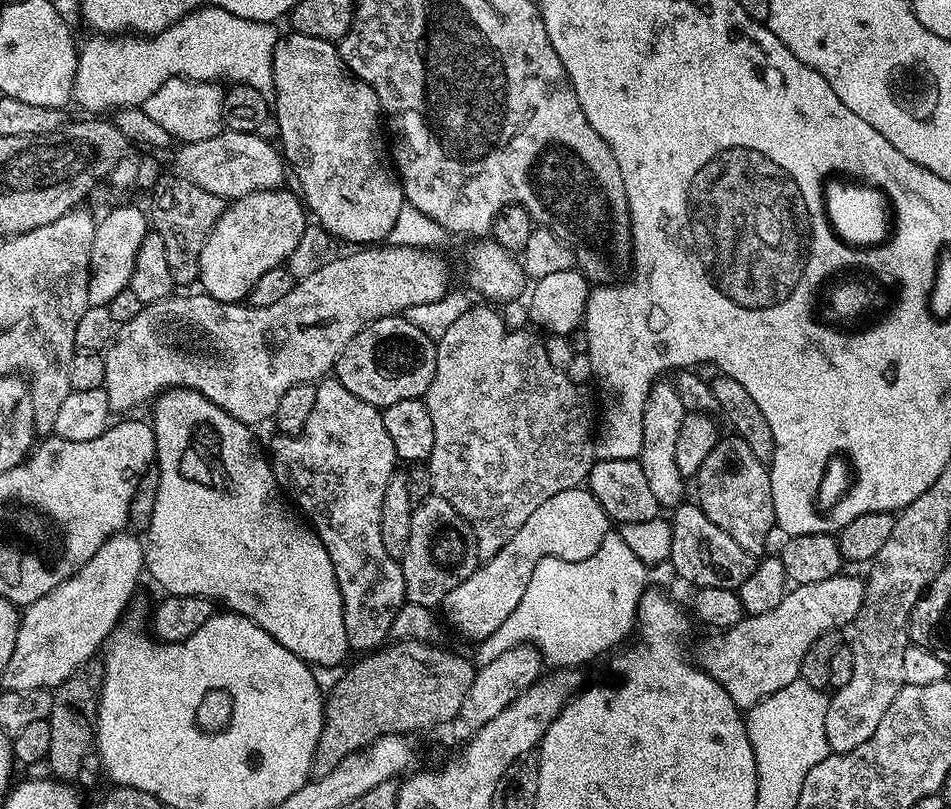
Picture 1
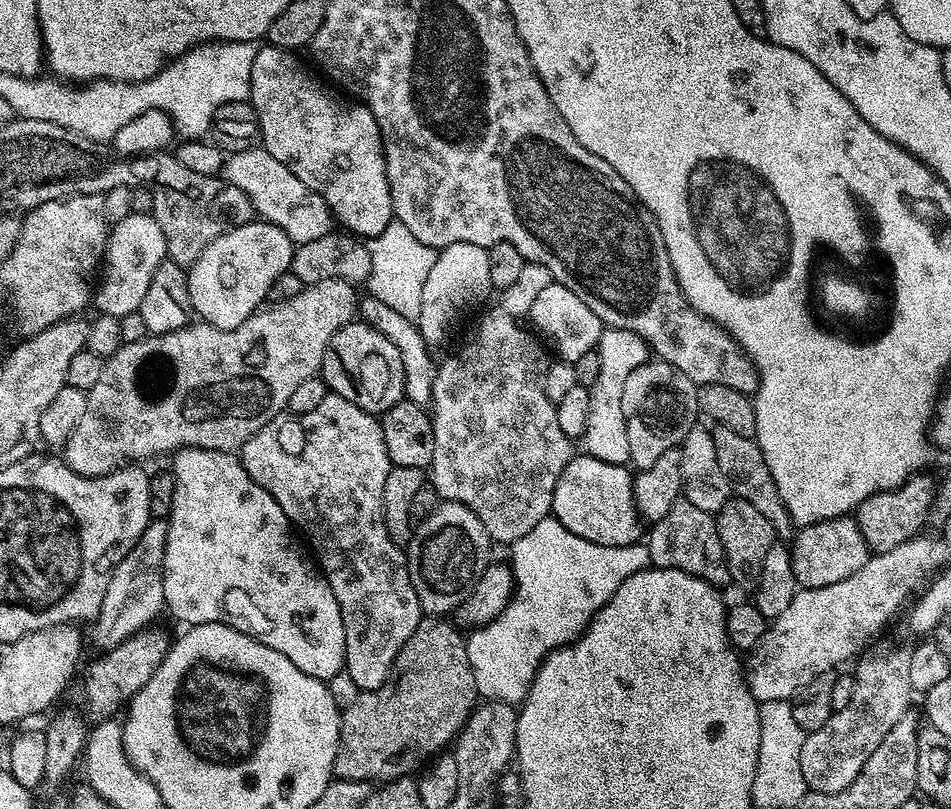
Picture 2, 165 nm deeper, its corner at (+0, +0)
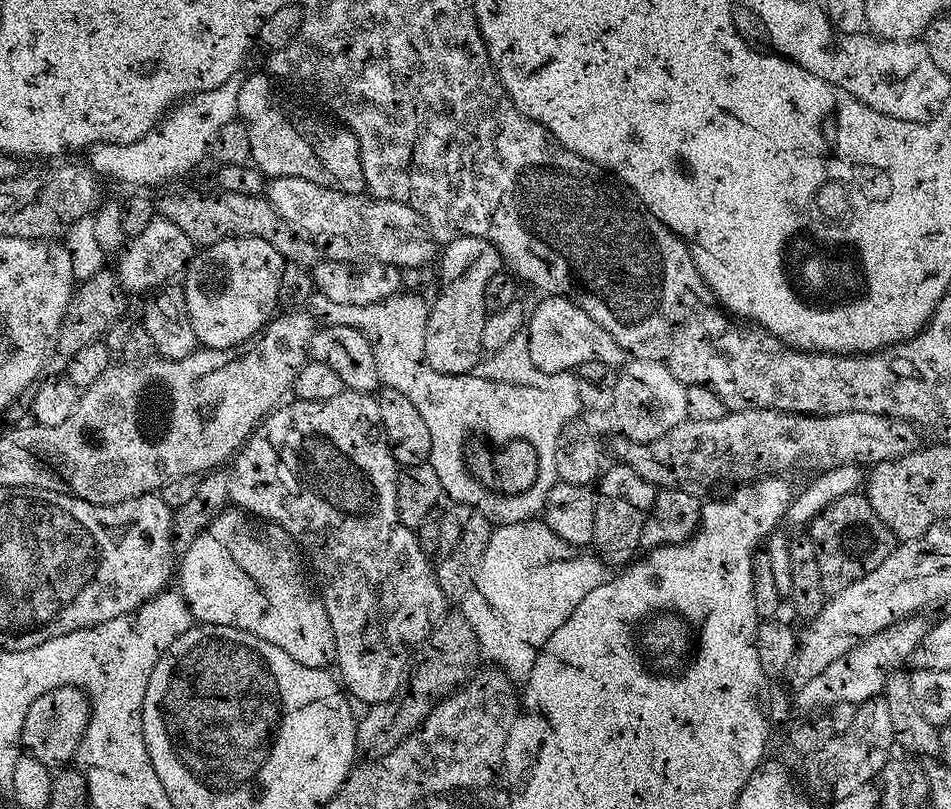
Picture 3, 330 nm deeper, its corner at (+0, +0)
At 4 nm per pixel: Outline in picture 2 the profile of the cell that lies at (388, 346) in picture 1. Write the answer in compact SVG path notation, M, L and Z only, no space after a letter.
M353 322L342 326L338 334L330 342L330 346L324 355L324 367L322 369L324 381L335 395L346 398L357 404L362 410L373 414L382 414L390 410L390 406L405 399L404 391L404 362L398 346L390 340L385 332L367 322Z

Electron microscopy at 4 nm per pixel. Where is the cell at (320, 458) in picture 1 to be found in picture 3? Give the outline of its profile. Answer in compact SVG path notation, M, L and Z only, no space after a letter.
M341 390L333 396L325 396L323 400L293 399L291 403L285 403L269 412L257 424L251 436L241 444L230 464L228 494L231 503L237 509L243 510L261 521L282 526L291 534L314 573L320 598L326 606L326 614L330 618L330 630L334 630L334 646L336 647L334 664L335 667L340 667L338 676L346 689L347 695L353 701L359 702L361 700L364 706L381 704L390 698L394 698L396 693L400 691L406 675L410 653L416 645L427 640L430 633L436 629L436 625L444 619L450 608L450 600L449 597L444 595L442 586L436 579L433 561L430 559L429 553L425 552L423 546L420 545L419 535L404 523L400 515L398 480L401 469L398 467L396 453L393 452L392 445L388 443L382 431L379 399L367 392Z

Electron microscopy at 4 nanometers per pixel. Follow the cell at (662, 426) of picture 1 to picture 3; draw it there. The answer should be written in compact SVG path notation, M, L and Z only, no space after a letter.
M632 358L619 369L619 374L614 417L627 439L645 444L654 438L662 438L662 434L688 419L686 385L662 362Z

